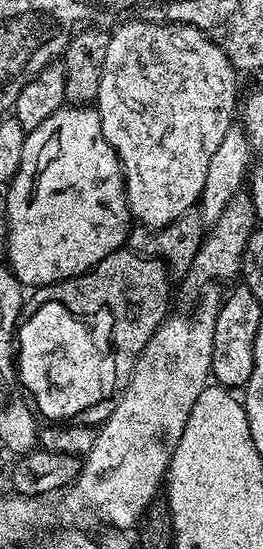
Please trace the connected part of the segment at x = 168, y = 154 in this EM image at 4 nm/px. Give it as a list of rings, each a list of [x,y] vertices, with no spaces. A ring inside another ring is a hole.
[[[126,23],[116,32],[114,30],[111,32],[106,49],[106,65],[102,69],[102,85],[98,85],[98,97],[94,104],[94,110],[99,113],[102,121],[104,136],[115,149],[116,156],[120,158],[124,170],[124,188],[128,194],[128,208],[132,211],[132,218],[137,224],[148,229],[159,229],[170,225],[176,218],[182,217],[199,204],[210,159],[222,144],[222,137],[233,129],[234,116],[238,111],[238,95],[236,99],[238,72],[232,66],[229,52],[215,38],[205,35],[196,27],[180,23],[161,23]]]

